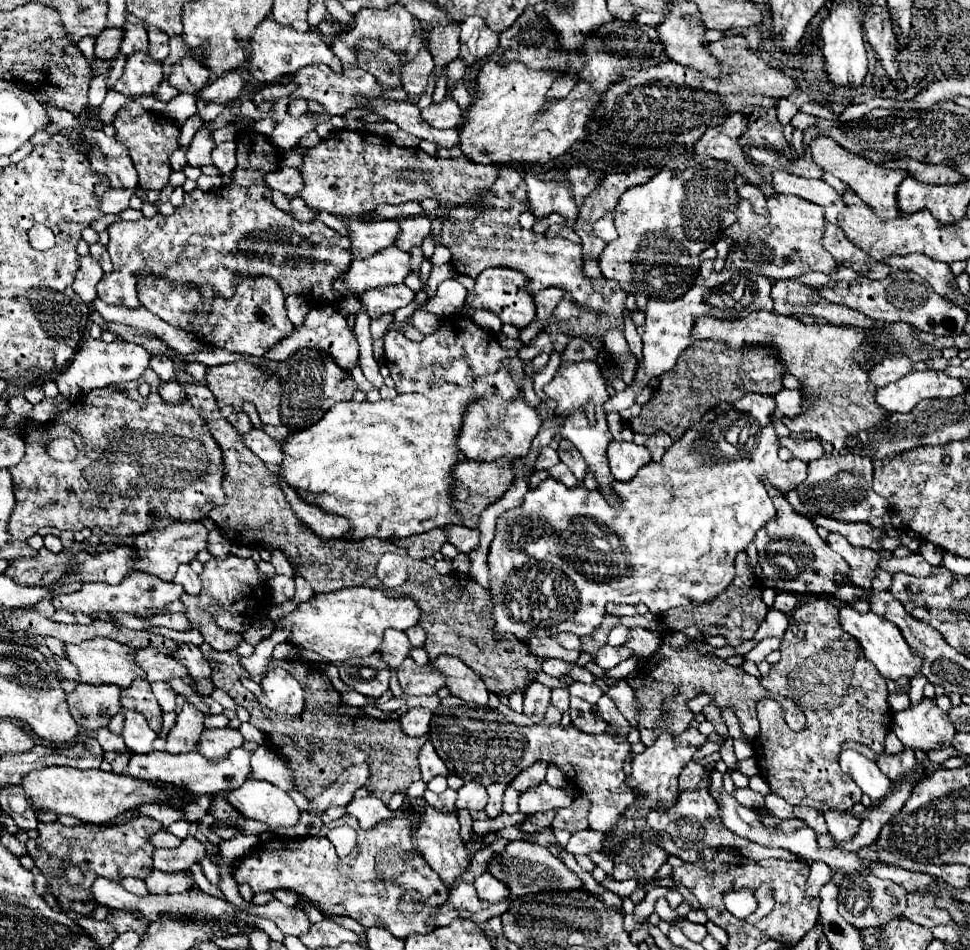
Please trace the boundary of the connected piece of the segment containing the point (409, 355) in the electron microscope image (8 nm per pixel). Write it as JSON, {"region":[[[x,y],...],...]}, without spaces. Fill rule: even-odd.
{"region":[[[451,315],[443,319],[441,327],[429,335],[421,343],[415,343],[399,331],[389,331],[385,335],[385,359],[391,371],[391,379],[395,381],[397,393],[425,393],[431,385],[463,385],[469,387],[477,377],[491,375],[499,369],[499,361],[505,357],[517,357],[518,351],[505,349],[497,343],[497,339],[477,327],[465,315]]]}

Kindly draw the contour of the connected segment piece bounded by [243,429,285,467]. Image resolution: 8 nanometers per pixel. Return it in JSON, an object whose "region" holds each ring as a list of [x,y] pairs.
{"region":[[[249,431],[247,435],[243,435],[245,441],[247,441],[247,447],[267,465],[267,467],[275,467],[275,465],[281,465],[283,459],[285,459],[285,453],[283,453],[283,447],[277,439],[269,437],[265,431]]]}

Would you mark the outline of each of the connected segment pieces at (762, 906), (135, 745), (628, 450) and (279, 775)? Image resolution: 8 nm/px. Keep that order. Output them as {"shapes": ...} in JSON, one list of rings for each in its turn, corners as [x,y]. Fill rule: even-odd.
{"shapes":[[[[761,887],[759,889],[759,907],[757,907],[757,911],[751,915],[751,917],[747,917],[747,921],[749,923],[757,923],[757,921],[761,921],[767,913],[771,913],[771,909],[773,909],[773,897],[771,897],[771,891],[767,889],[767,887]]],[[[125,711],[125,727],[121,737],[133,753],[151,753],[153,741],[157,739],[153,729],[147,725],[145,717],[137,711]]],[[[613,441],[609,445],[609,467],[617,481],[629,481],[647,463],[651,463],[651,453],[643,445],[625,441]]],[[[261,745],[261,747],[257,747],[253,751],[251,767],[253,767],[253,775],[255,777],[271,781],[273,785],[281,787],[283,791],[291,791],[293,789],[291,771],[281,761],[277,761],[277,757],[265,745]]]]}

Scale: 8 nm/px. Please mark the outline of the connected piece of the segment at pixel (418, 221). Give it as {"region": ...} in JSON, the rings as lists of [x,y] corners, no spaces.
{"region":[[[427,215],[401,219],[399,225],[401,225],[401,229],[411,229],[411,243],[413,245],[417,245],[419,241],[423,241],[425,235],[431,231],[431,219]]]}

